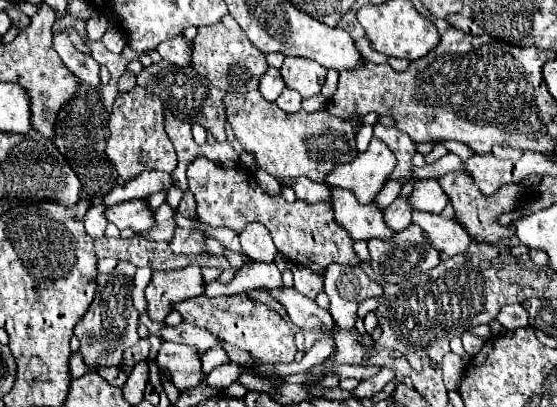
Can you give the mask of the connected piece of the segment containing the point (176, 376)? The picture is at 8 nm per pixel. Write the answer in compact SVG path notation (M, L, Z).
M163 341L155 357L155 363L159 367L159 373L169 375L171 383L179 391L197 387L205 379L203 369L201 369L201 357L197 349L191 345Z

